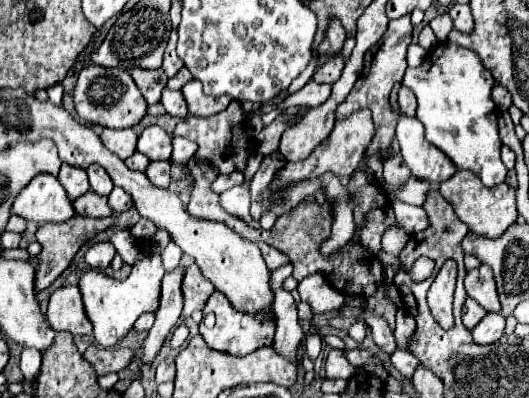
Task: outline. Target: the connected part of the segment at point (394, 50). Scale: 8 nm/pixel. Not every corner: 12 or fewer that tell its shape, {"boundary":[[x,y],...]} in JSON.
{"boundary":[[411,16],[389,22],[337,118],[369,108],[371,154],[387,156],[397,114],[389,94],[403,80]]}

